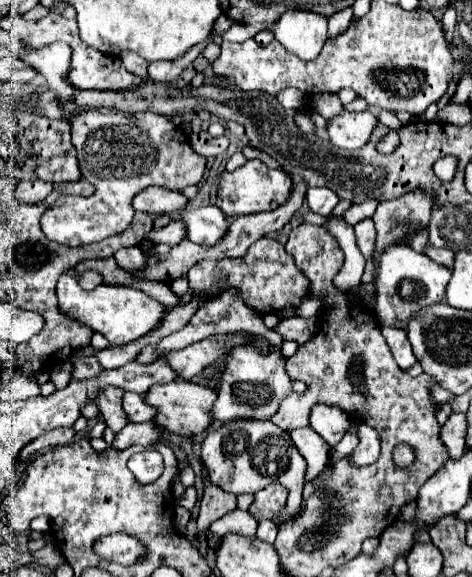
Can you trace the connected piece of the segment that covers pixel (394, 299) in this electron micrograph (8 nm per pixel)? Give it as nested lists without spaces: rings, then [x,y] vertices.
[[[389,246],[383,252],[377,268],[377,320],[391,326],[395,326],[397,322],[407,324],[409,316],[413,316],[415,310],[443,302],[451,274],[453,272],[449,268],[433,262],[429,256],[419,254],[409,246]]]

